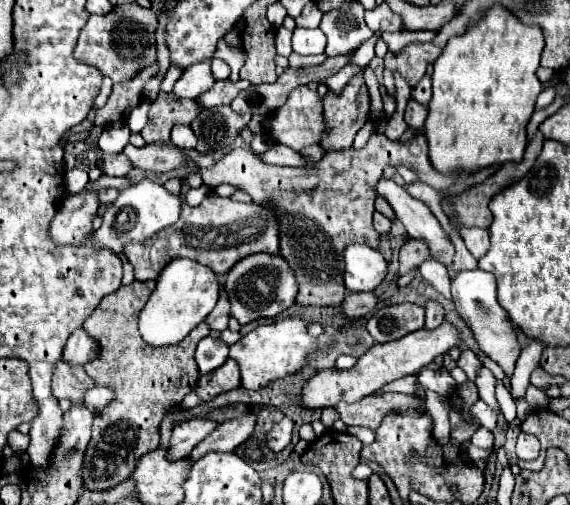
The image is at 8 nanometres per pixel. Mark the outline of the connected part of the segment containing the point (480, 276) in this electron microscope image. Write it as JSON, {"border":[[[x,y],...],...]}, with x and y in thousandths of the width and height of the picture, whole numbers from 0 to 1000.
{"border":[[[846,533],[804,537],[793,552],[793,596],[800,604],[800,616],[811,624],[811,632],[832,655],[842,691],[860,711],[867,711],[888,735],[891,747],[898,747],[902,719],[912,703],[912,683],[905,675],[905,663],[902,663],[902,651],[895,644],[895,632],[891,632],[888,616],[870,596],[870,556],[867,556],[867,549],[853,537],[846,537]]]}

